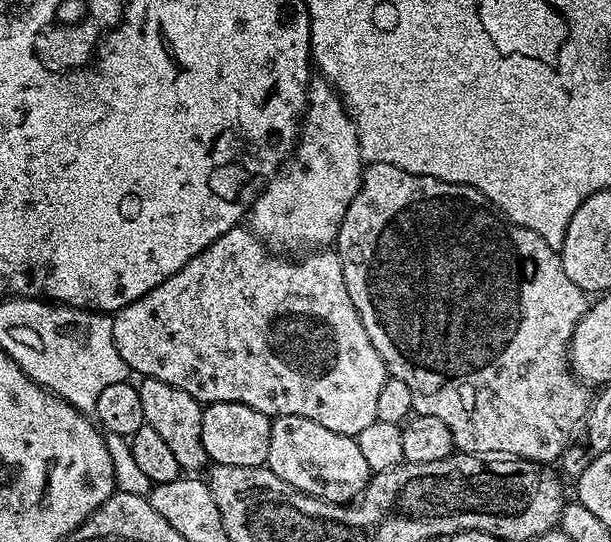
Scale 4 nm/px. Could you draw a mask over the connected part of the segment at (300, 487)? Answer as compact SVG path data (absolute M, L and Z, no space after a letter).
M297 415L272 420L266 468L285 479L285 483L297 487L297 491L338 505L358 498L373 476L356 438L329 431L329 427L321 427L321 423Z

